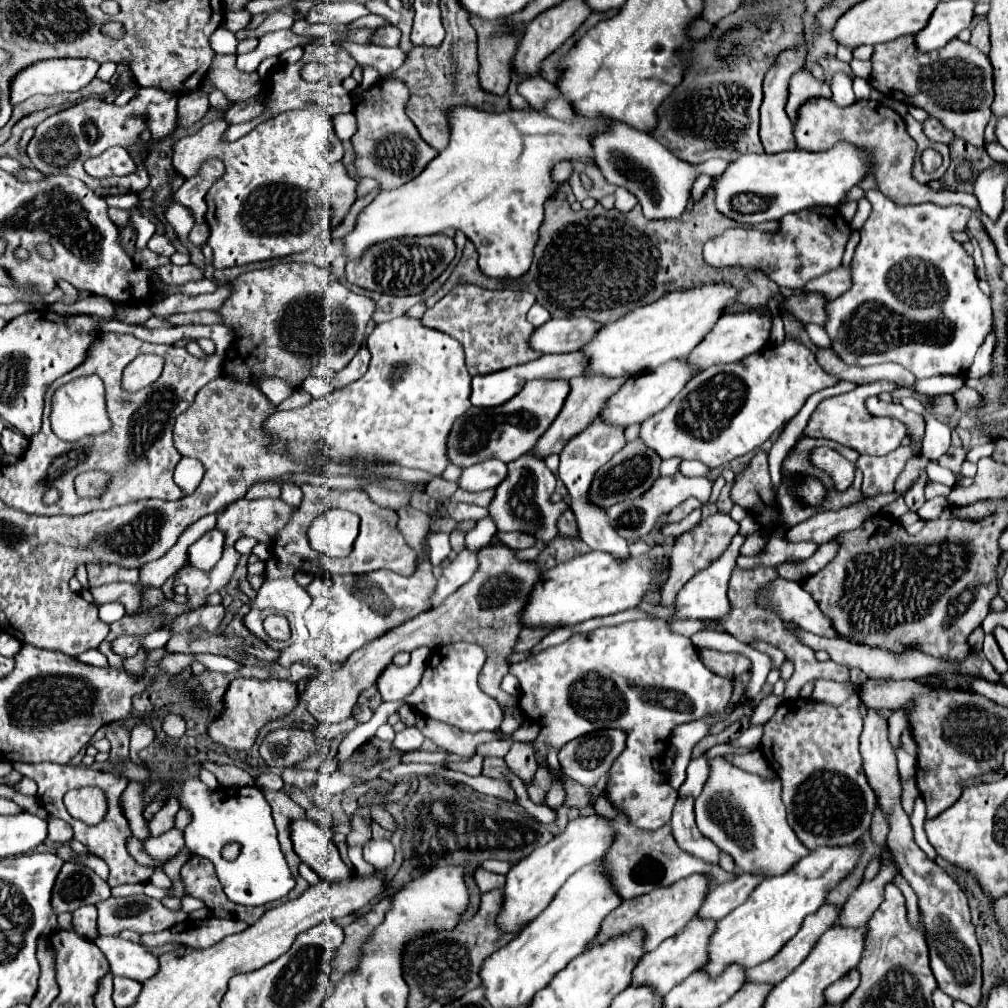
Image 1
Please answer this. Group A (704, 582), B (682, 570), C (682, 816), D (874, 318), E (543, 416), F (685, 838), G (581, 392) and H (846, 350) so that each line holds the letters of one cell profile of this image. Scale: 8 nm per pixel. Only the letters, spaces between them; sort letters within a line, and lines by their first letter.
A
B
C F
D H
E
G

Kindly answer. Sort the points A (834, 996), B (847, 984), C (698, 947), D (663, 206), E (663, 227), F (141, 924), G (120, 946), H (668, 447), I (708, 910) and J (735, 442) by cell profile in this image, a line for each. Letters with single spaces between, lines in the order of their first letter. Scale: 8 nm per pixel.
A B
C
D
E
F
G
H J
I

